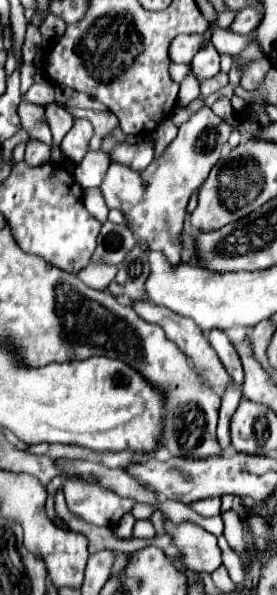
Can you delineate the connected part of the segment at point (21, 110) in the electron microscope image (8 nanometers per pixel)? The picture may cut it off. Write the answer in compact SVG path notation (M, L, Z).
M22 100L20 106L18 106L18 114L20 114L20 120L22 120L22 128L28 130L30 138L36 138L36 140L48 144L52 148L52 152L58 150L58 148L52 146L54 140L52 140L50 128L48 128L46 118L44 118L44 107Z

